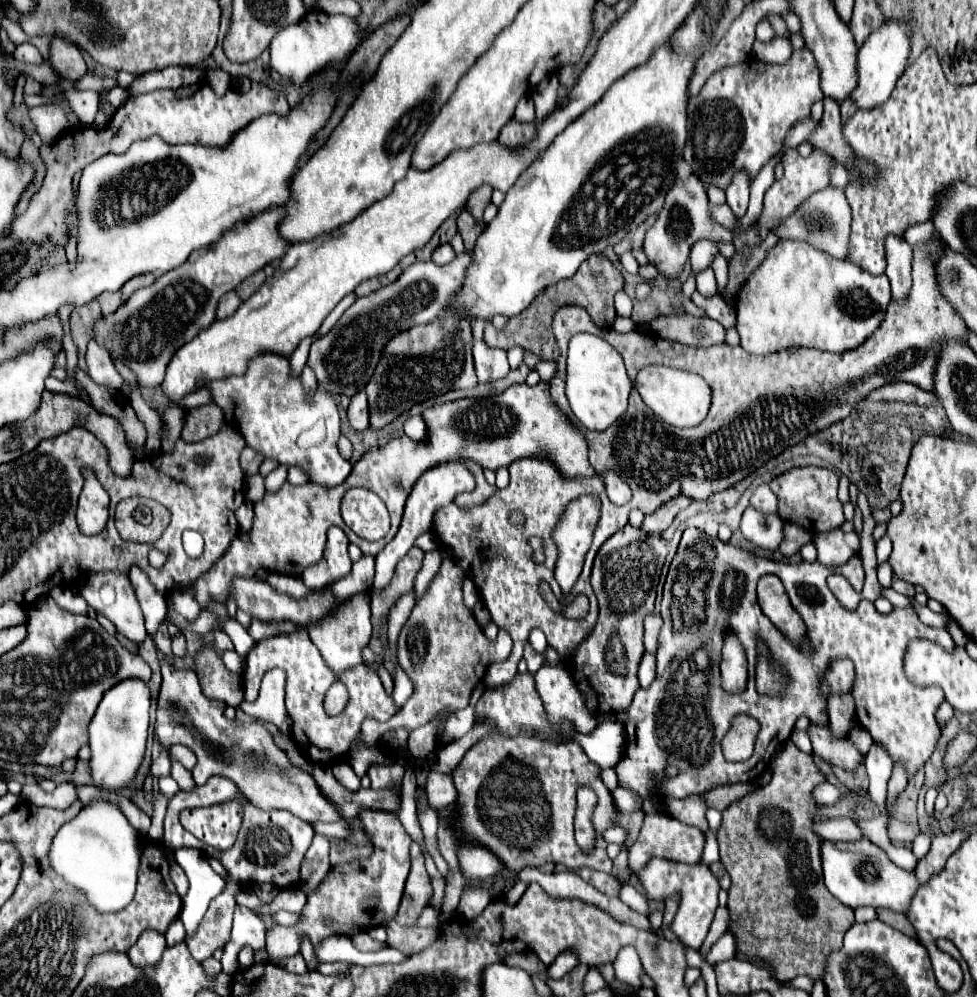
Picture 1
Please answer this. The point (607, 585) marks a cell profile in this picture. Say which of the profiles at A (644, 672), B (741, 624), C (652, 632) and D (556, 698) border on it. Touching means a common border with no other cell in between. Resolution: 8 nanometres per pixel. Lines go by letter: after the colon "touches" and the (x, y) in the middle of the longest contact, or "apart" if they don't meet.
A: touches (637, 671)
B: touches (632, 699)
C: touches (643, 631)
D: touches (579, 691)

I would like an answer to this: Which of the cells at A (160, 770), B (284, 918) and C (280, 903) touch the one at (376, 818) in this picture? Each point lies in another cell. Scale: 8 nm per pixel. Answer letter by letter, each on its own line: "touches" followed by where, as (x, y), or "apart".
A: apart
B: touches (292, 925)
C: touches (305, 903)

